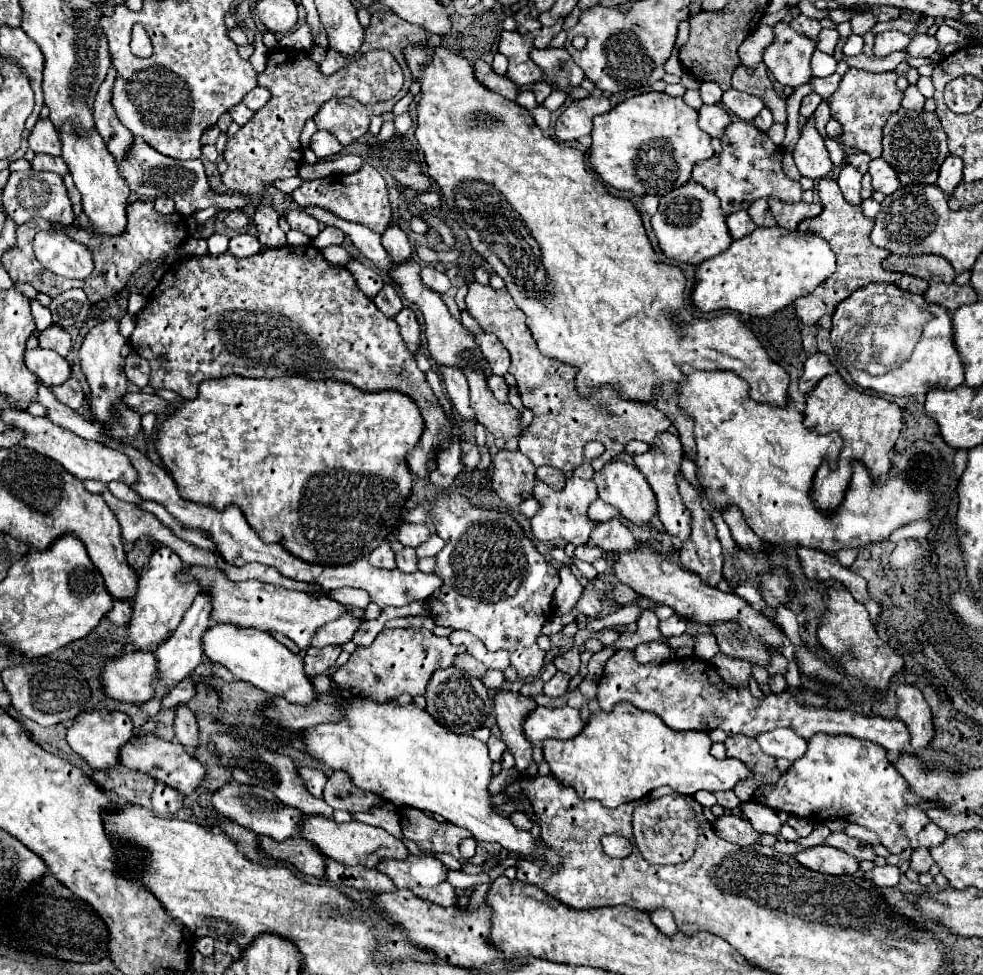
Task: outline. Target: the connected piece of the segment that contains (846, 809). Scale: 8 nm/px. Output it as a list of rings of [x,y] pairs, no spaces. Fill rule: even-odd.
[[[820,733],[808,739],[808,751],[782,773],[780,781],[776,785],[758,787],[752,801],[812,821],[836,817],[858,823],[874,831],[880,843],[896,855],[904,849],[922,847],[924,835],[920,835],[920,831],[924,829],[924,813],[932,805],[928,801],[918,807],[904,803],[902,795],[906,791],[908,785],[888,761],[884,747],[848,735]]]

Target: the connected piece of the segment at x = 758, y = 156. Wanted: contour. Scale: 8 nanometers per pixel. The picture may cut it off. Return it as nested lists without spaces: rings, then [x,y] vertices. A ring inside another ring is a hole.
[[[732,121],[724,135],[720,137],[722,151],[706,159],[704,163],[696,163],[694,181],[712,191],[720,199],[720,209],[724,215],[736,213],[740,209],[748,209],[756,199],[780,199],[784,203],[798,203],[802,197],[800,183],[788,179],[782,171],[782,149],[776,147],[766,133],[758,131],[748,121]]]

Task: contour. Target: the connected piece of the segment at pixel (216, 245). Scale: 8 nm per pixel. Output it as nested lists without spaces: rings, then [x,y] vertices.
[[[212,233],[208,239],[208,247],[210,247],[210,253],[212,255],[218,255],[218,253],[224,253],[228,251],[228,235],[222,235],[222,233]]]

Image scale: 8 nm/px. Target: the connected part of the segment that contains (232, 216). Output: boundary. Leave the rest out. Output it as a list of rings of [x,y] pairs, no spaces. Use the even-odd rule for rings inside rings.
[[[232,211],[232,213],[228,213],[224,217],[224,225],[228,229],[244,229],[248,223],[250,223],[250,219],[248,219],[248,215],[244,211]]]

